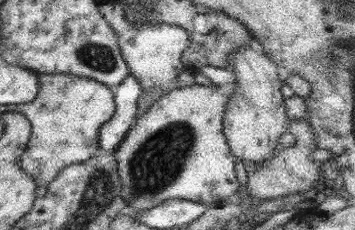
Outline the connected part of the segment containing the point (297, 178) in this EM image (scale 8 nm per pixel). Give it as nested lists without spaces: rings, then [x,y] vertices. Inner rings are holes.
[[[305,119],[289,120],[288,132],[293,135],[295,142],[287,147],[279,147],[275,154],[259,164],[249,164],[245,167],[247,176],[247,195],[255,202],[259,200],[269,200],[283,198],[289,194],[298,192],[305,197],[308,190],[317,186],[319,177],[319,163],[310,157],[311,152],[317,148],[315,145],[315,133],[309,127]]]

